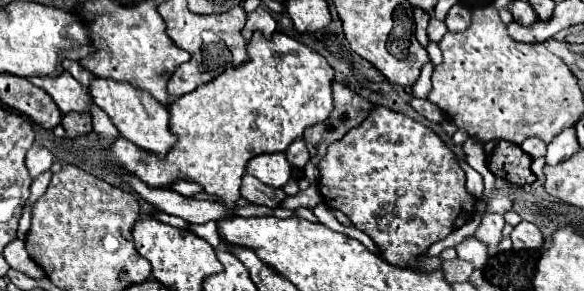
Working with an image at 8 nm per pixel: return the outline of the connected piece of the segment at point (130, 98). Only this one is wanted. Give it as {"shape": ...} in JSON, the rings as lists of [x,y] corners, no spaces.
{"shape":[[[94,78],[88,90],[96,106],[102,108],[110,116],[110,120],[114,122],[122,138],[136,144],[138,148],[144,148],[146,152],[154,152],[160,158],[164,158],[170,152],[170,148],[176,142],[176,136],[170,132],[170,116],[168,116],[166,106],[158,104],[154,98],[150,98],[150,94],[140,92],[132,88],[130,84],[122,84],[116,80]]]}

